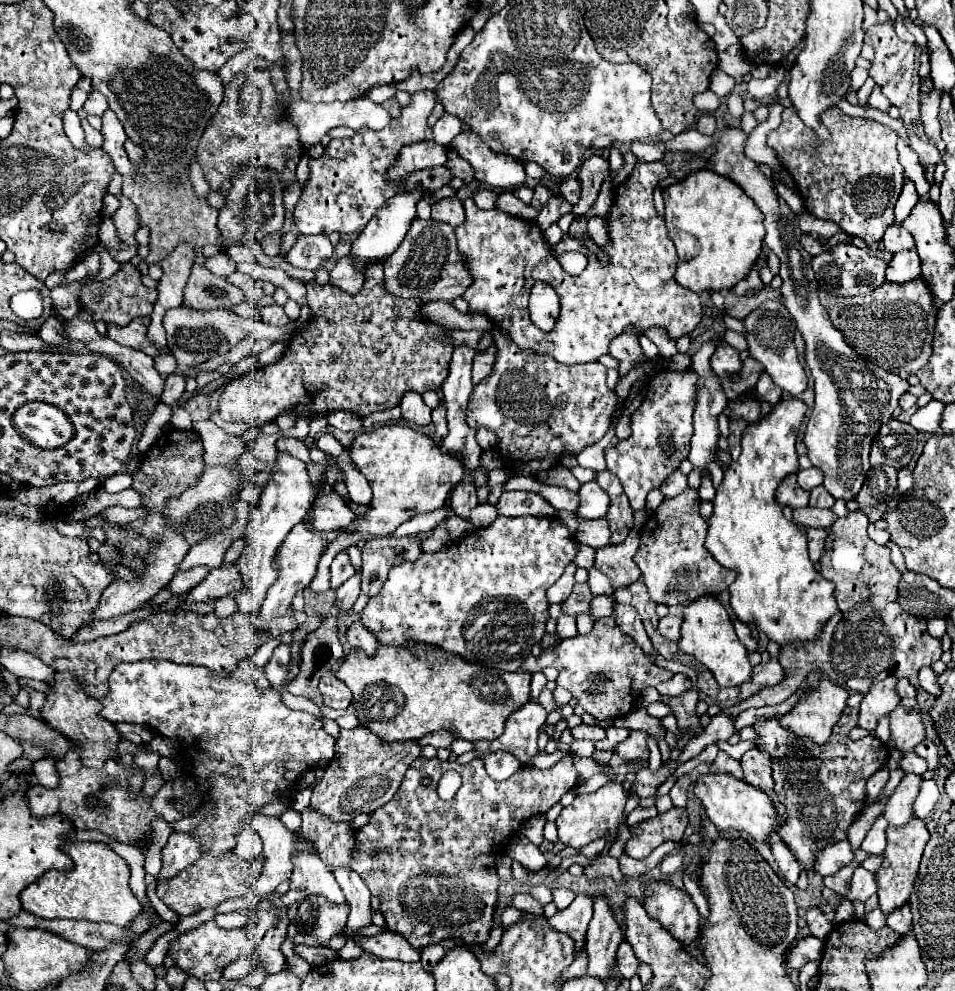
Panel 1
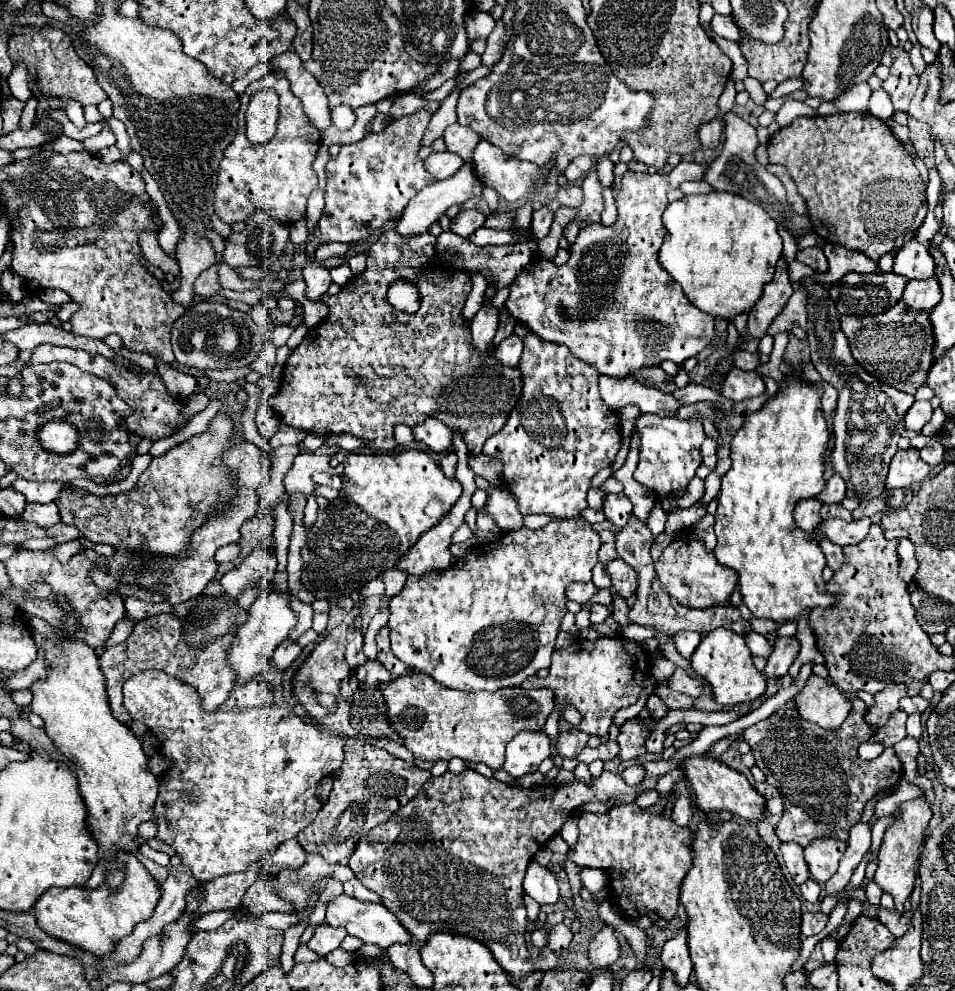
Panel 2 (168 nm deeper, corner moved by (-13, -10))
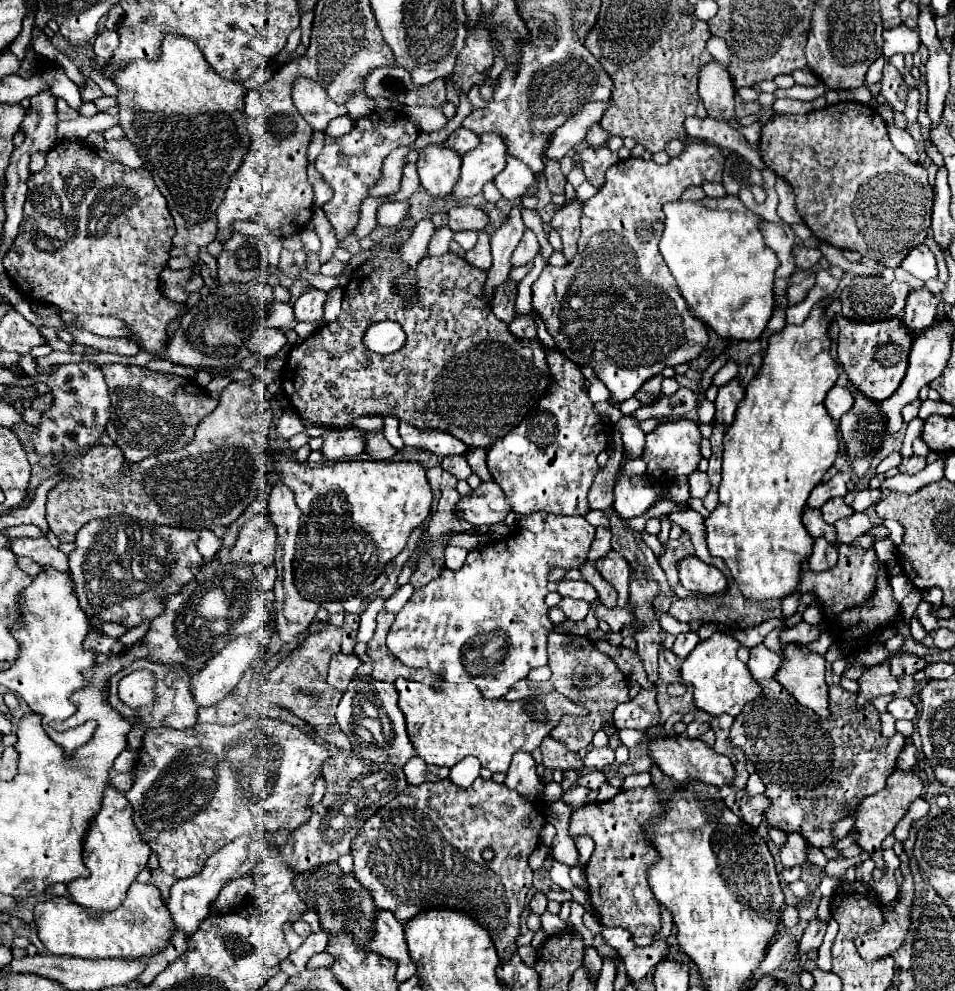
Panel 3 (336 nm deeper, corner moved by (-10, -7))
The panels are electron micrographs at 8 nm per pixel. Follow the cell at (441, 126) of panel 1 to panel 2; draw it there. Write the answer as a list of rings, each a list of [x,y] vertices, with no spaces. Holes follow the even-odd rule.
[[[453,123],[451,127],[447,127],[443,137],[447,143],[447,151],[457,153],[463,161],[473,159],[473,149],[481,141],[481,137],[477,137],[469,127],[463,127],[459,123]]]

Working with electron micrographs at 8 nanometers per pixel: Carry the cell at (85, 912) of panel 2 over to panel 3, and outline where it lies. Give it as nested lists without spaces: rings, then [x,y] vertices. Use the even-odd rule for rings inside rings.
[[[134,880],[126,892],[126,900],[110,912],[102,916],[92,916],[80,904],[74,904],[68,896],[50,896],[46,902],[38,902],[34,908],[34,922],[38,926],[38,938],[42,944],[56,956],[76,956],[76,958],[134,958],[140,954],[148,954],[148,950],[156,950],[156,946],[166,946],[170,940],[168,934],[168,908],[156,890],[154,884]]]

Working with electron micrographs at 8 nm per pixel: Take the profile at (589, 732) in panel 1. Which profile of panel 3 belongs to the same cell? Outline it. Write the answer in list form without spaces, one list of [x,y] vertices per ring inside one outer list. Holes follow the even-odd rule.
[[[610,746],[592,748],[584,756],[584,766],[590,768],[590,770],[602,770],[602,768],[606,768],[610,764],[614,764],[614,748],[610,748]]]

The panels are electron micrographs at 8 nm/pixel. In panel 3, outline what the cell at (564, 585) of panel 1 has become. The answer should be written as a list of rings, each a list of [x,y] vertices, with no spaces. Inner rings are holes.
[[[576,580],[560,582],[558,592],[560,592],[560,596],[580,598],[580,600],[586,600],[586,602],[592,602],[592,600],[598,598],[598,592],[588,582],[576,582]]]

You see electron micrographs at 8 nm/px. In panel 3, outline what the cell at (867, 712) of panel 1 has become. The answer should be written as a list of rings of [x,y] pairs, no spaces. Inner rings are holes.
[[[880,664],[880,666],[872,666],[868,668],[860,680],[860,692],[858,692],[858,708],[862,710],[868,702],[872,702],[878,696],[884,694],[896,694],[898,692],[898,680],[890,674],[890,666],[888,664]]]

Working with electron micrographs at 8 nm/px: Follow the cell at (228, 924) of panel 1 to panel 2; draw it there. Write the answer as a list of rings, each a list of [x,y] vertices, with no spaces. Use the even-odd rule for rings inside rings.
[[[339,895],[327,907],[327,921],[331,927],[341,927],[351,937],[357,937],[363,943],[371,943],[383,949],[391,947],[393,943],[411,943],[411,935],[407,933],[407,929],[403,929],[399,919],[389,909],[385,909],[381,903],[361,903],[355,897]]]

